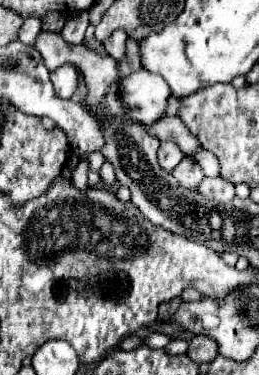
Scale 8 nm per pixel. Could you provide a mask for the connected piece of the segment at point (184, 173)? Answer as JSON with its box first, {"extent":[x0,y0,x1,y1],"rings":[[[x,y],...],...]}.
{"extent":[171,156,205,190],"rings":[[[185,156],[185,158],[173,168],[171,174],[173,174],[173,178],[175,178],[183,188],[189,188],[189,190],[195,190],[197,184],[201,184],[201,180],[205,178],[201,166],[199,166],[193,158],[189,158],[189,156]]]}

